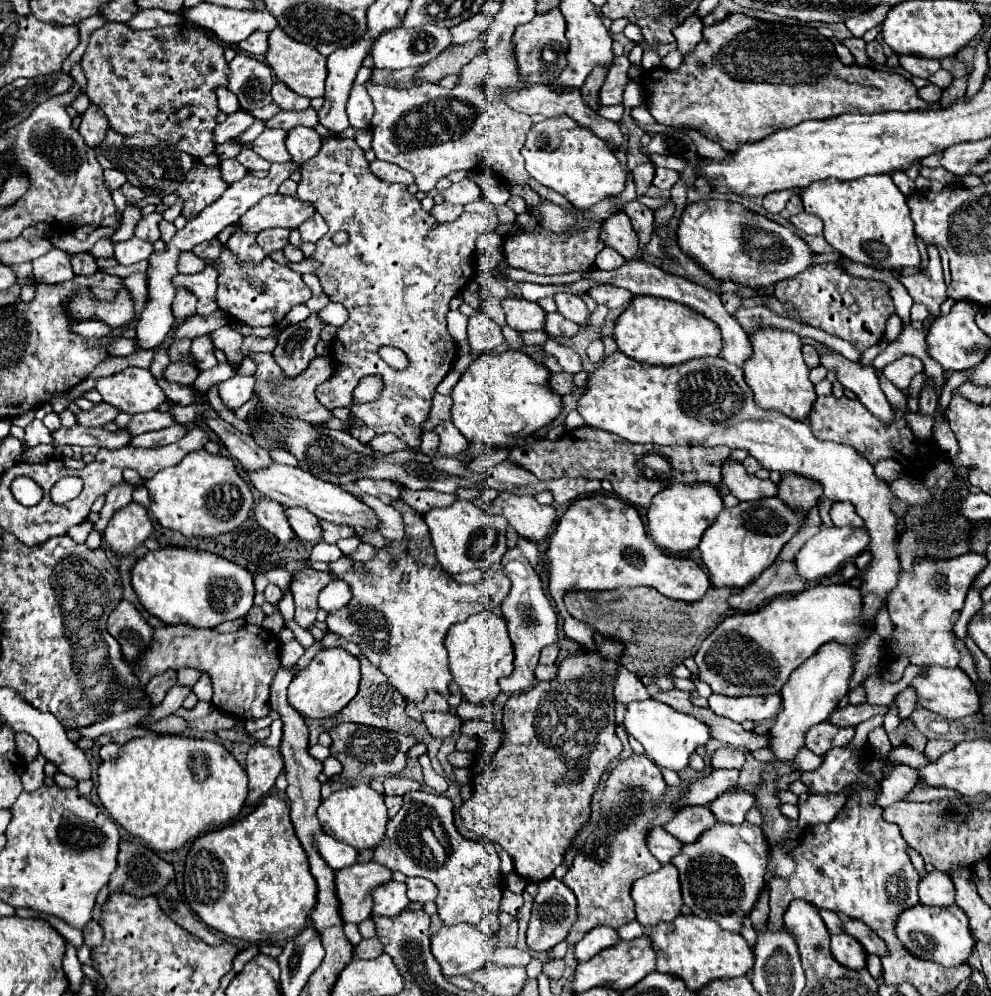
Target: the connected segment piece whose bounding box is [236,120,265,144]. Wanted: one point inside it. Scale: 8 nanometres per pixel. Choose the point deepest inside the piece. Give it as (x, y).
(254, 131)

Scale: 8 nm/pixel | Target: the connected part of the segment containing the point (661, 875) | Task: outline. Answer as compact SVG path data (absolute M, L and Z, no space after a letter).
M664 864L658 872L638 878L632 886L632 898L636 902L636 920L646 928L656 922L670 922L684 904L678 868Z

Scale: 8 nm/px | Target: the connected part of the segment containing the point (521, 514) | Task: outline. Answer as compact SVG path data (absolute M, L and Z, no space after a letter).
M500 492L496 500L482 506L488 514L498 514L524 538L542 542L554 528L556 510L540 504L534 496L518 496L512 492Z

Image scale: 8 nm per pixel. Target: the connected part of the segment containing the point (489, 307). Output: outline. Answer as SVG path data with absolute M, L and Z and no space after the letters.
M486 298L486 300L482 302L482 308L484 308L484 312L486 312L498 326L506 326L506 314L504 314L498 298Z

